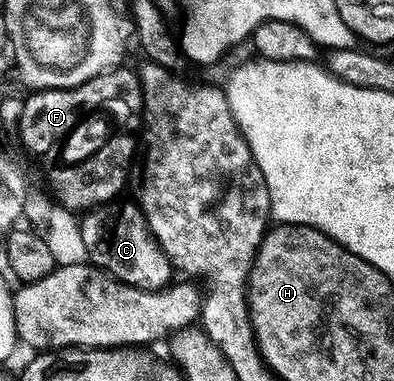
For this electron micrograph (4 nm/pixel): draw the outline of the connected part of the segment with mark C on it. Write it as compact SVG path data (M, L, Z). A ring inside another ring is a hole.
M134 203L120 204L97 206L81 218L80 229L88 259L92 265L127 285L148 291L165 288L174 275L168 256L149 231L139 206Z

